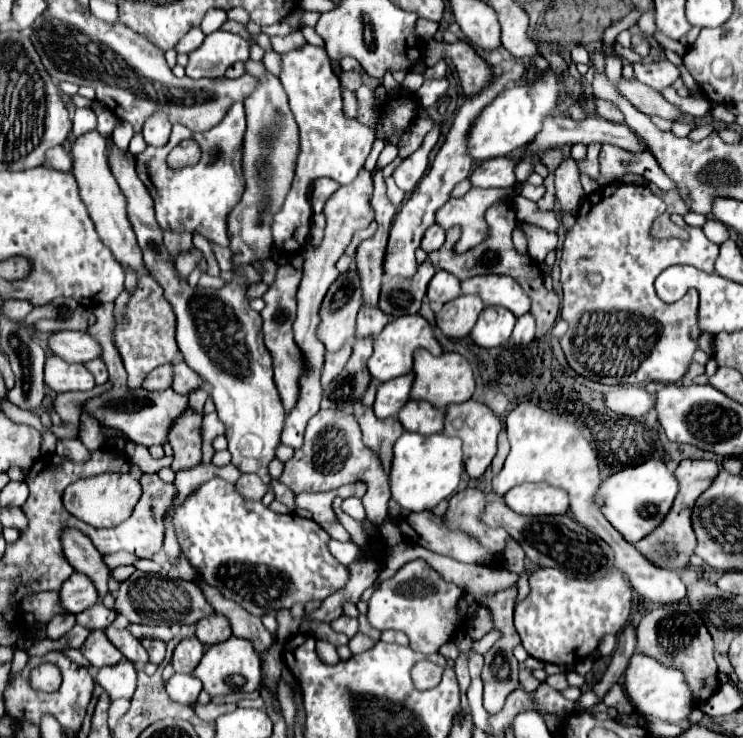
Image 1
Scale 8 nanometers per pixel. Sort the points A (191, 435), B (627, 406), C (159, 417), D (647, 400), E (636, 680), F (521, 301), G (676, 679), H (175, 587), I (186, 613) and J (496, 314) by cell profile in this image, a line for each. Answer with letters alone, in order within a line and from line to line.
A
B D
C
E G
F
H I
J

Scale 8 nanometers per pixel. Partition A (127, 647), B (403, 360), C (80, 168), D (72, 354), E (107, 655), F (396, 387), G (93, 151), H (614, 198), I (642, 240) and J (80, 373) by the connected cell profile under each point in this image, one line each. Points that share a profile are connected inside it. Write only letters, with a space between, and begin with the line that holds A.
A
B
C G
D
E
F
H I
J

